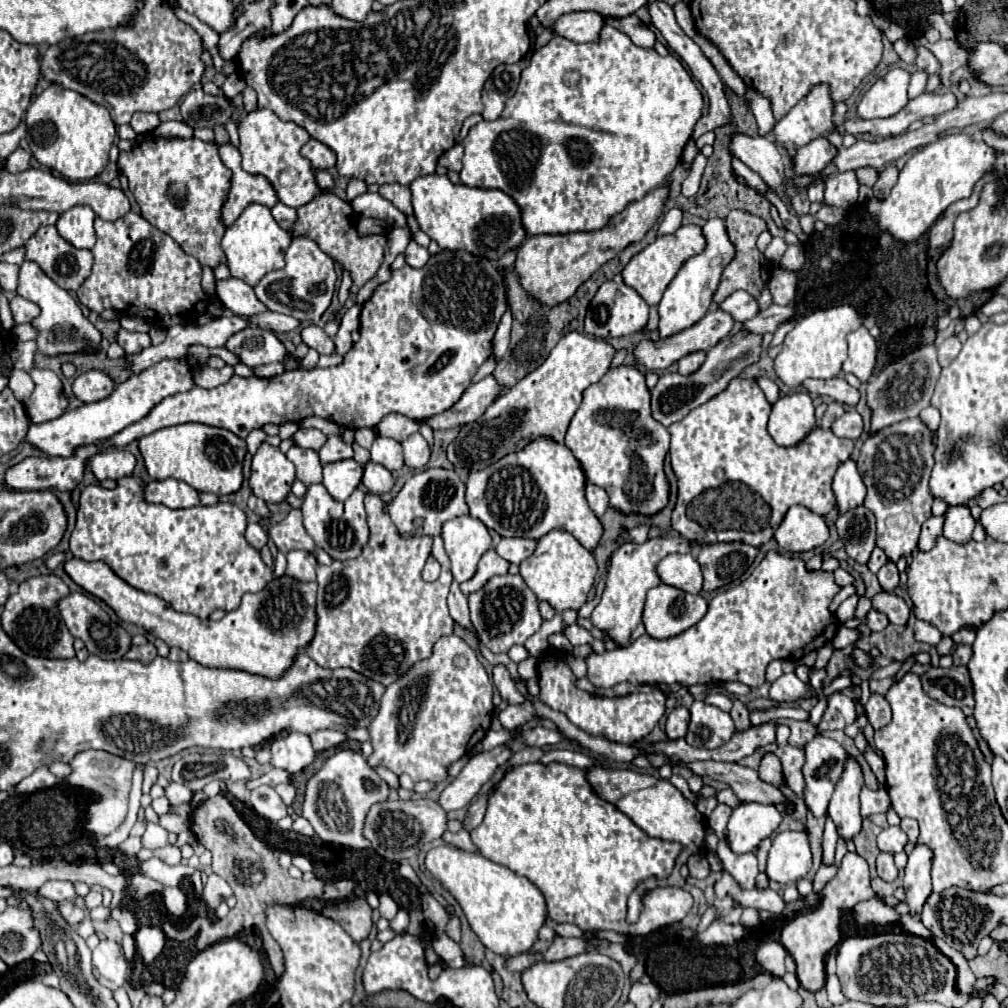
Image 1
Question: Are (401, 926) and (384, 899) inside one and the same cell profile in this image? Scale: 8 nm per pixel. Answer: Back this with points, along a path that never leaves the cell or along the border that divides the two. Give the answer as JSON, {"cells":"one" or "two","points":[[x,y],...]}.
{"cells":"two","points":[[389,921],[391,921],[397,915],[397,912],[400,910],[401,905]]}

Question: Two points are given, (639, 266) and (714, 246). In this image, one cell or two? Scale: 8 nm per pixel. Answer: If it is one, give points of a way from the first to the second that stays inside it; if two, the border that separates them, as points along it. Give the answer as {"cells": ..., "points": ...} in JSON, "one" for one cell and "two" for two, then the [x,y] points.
{"cells":"two","points":[[658,306],[667,286],[675,278],[685,260],[705,249],[705,238],[703,238],[701,228]]}

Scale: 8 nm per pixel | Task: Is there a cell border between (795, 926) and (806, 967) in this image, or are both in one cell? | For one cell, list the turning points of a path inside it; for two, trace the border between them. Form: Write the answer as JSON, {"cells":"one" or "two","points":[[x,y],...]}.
{"cells":"one","points":[[802,947]]}

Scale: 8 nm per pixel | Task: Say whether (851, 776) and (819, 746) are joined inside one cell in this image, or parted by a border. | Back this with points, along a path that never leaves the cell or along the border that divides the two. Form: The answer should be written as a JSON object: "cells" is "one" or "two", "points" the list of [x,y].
{"cells":"two","points":[[828,815],[828,807],[834,792],[834,785],[838,782],[838,777],[841,777],[842,765],[845,761],[846,755],[848,754]]}

